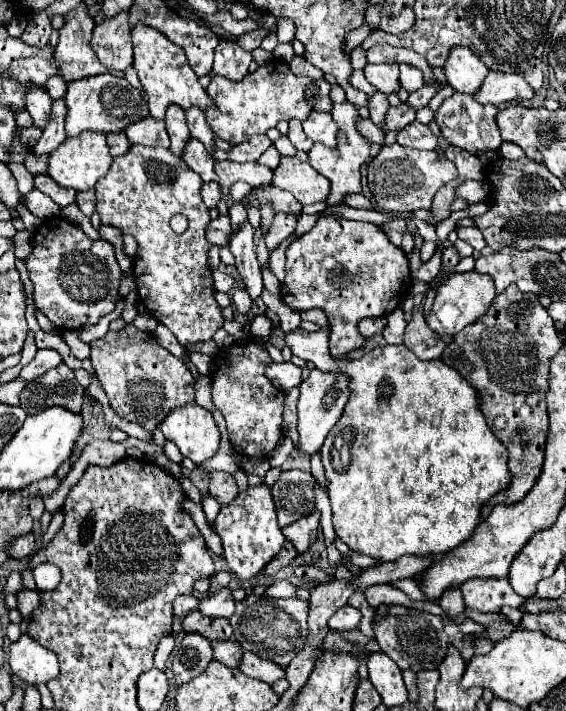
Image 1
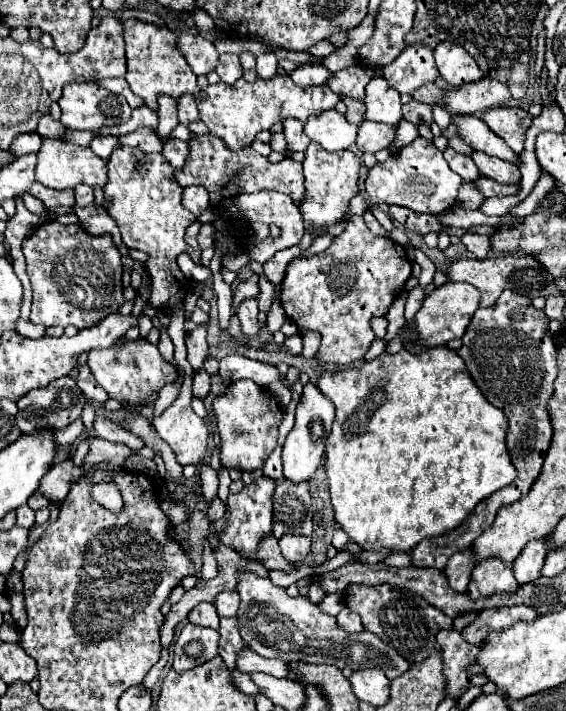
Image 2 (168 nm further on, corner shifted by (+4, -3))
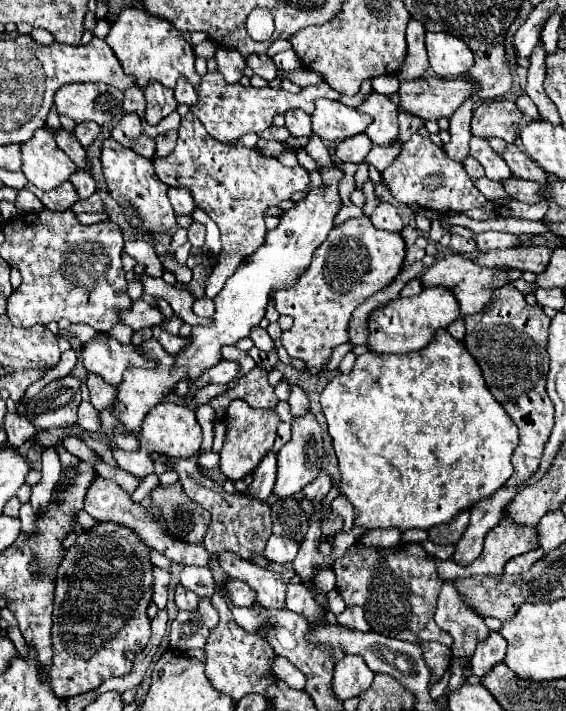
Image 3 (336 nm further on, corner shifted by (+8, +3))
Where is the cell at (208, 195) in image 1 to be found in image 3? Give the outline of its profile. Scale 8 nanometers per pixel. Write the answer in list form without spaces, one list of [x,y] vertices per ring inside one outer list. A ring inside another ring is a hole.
[[[169,188],[167,196],[169,196],[169,202],[171,202],[171,206],[173,206],[173,210],[175,210],[177,216],[191,214],[195,210],[193,196],[185,188]]]

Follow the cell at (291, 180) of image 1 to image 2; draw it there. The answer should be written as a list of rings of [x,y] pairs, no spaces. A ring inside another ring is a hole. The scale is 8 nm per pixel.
[[[197,136],[195,140],[189,142],[191,154],[187,158],[187,164],[183,170],[177,170],[177,182],[181,186],[191,186],[191,184],[201,184],[207,188],[211,204],[217,206],[223,200],[235,198],[237,194],[243,192],[259,192],[259,190],[277,190],[285,192],[293,198],[295,204],[301,204],[301,198],[305,198],[305,178],[303,178],[303,168],[301,162],[295,162],[293,158],[285,158],[277,164],[267,162],[265,156],[257,154],[251,148],[243,148],[239,152],[229,150],[223,140],[217,136]]]

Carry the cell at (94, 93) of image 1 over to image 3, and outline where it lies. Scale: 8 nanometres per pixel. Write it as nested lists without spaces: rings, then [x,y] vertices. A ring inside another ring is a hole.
[[[65,84],[55,92],[55,108],[59,114],[75,122],[93,120],[99,126],[113,122],[121,114],[123,92],[107,84]]]

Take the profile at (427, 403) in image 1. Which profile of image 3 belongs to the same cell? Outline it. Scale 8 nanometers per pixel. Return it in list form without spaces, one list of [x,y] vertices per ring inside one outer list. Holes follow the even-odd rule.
[[[445,328],[435,332],[435,340],[429,342],[427,348],[421,348],[417,352],[409,352],[403,356],[379,356],[379,354],[361,354],[357,356],[353,370],[349,374],[335,376],[327,388],[321,392],[321,408],[329,424],[329,434],[333,438],[335,454],[339,458],[339,470],[341,470],[341,494],[349,498],[349,502],[355,506],[355,526],[363,526],[367,530],[375,528],[423,528],[429,530],[437,524],[451,522],[459,512],[469,510],[475,502],[481,498],[487,498],[495,494],[513,474],[511,466],[511,454],[519,444],[519,430],[517,424],[509,418],[507,412],[503,412],[503,406],[495,400],[495,396],[485,386],[485,380],[481,376],[481,368],[475,364],[473,356],[465,348],[463,340],[455,340]]]

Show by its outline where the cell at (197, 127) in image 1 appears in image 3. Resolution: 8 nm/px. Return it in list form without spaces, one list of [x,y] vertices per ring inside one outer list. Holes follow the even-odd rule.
[[[185,78],[177,80],[177,86],[175,86],[175,98],[177,98],[179,104],[187,104],[187,106],[197,104],[197,92],[195,92],[195,88],[193,88]]]

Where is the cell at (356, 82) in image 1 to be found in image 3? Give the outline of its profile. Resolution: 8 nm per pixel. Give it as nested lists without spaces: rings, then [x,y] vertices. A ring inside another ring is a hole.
[[[293,50],[279,52],[279,54],[275,54],[271,60],[273,60],[273,64],[275,64],[277,68],[289,70],[289,72],[293,72],[293,70],[299,70],[299,68],[301,68],[301,60],[297,58],[297,54],[295,54]]]

